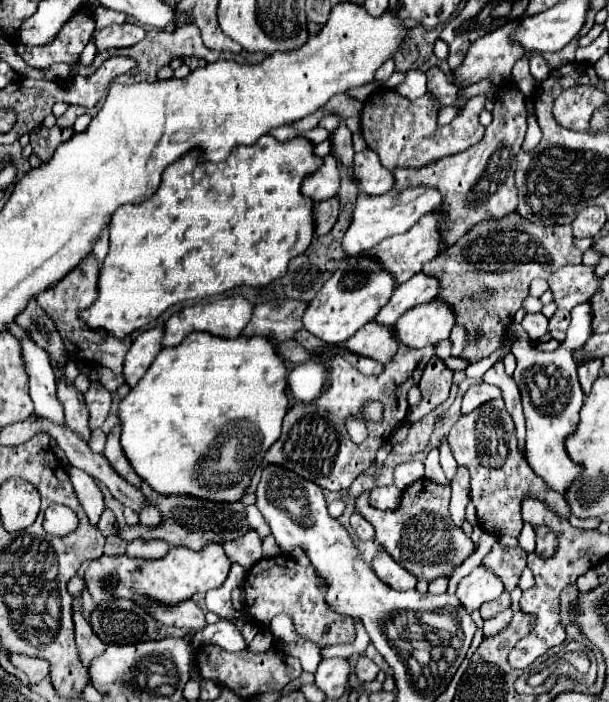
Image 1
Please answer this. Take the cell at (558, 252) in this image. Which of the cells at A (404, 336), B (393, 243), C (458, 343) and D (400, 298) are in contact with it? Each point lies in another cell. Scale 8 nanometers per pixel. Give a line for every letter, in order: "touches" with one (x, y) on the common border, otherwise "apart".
A: touches (448, 307)
B: touches (429, 261)
C: touches (467, 336)
D: touches (433, 278)

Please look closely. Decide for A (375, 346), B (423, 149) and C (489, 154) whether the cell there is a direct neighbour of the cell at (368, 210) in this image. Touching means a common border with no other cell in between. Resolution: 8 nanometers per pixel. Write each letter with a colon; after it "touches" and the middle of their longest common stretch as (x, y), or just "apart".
A: apart
B: apart
C: touches (422, 186)

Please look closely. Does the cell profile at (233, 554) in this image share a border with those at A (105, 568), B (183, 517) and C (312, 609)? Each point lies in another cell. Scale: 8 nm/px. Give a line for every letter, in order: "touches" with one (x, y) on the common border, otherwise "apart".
A: touches (225, 554)
B: touches (236, 539)
C: touches (254, 564)

